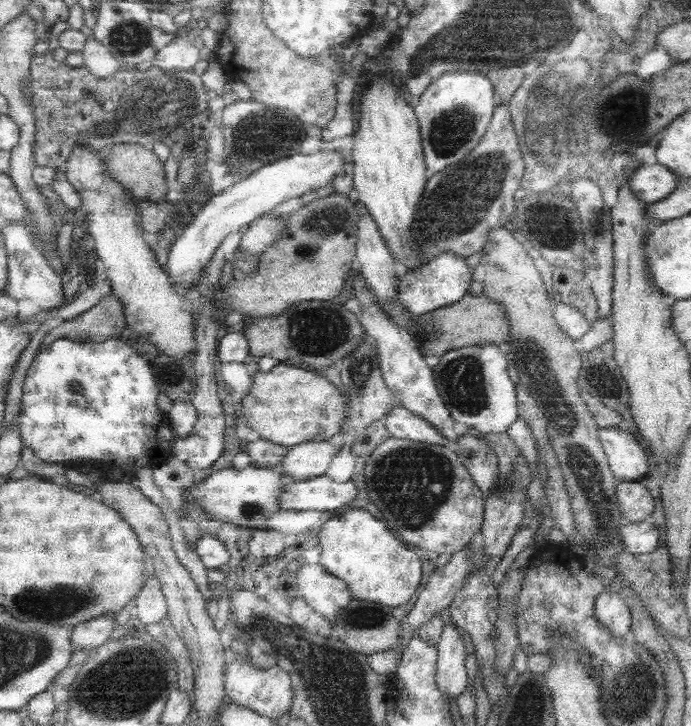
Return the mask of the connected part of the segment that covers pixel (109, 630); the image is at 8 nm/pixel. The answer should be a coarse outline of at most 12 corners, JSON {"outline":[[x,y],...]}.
{"outline":[[116,614],[74,628],[78,649],[102,646],[117,629]]}

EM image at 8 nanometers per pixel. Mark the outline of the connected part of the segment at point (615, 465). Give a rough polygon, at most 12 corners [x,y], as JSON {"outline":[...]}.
{"outline":[[619,426],[598,431],[620,481],[643,480],[646,448]]}

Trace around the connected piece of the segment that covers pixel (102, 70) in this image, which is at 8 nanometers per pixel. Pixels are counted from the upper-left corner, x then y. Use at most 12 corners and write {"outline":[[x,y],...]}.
{"outline":[[95,36],[83,50],[86,67],[109,77],[124,68]]}

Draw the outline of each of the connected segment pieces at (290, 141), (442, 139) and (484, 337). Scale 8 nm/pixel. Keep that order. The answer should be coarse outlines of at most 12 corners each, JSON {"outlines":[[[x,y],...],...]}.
{"outlines":[[[251,98],[222,119],[230,174],[298,153],[300,120]],[[446,72],[413,104],[426,176],[470,154],[493,117],[484,73]],[[466,295],[416,316],[382,305],[423,355],[510,339],[502,305]]]}

